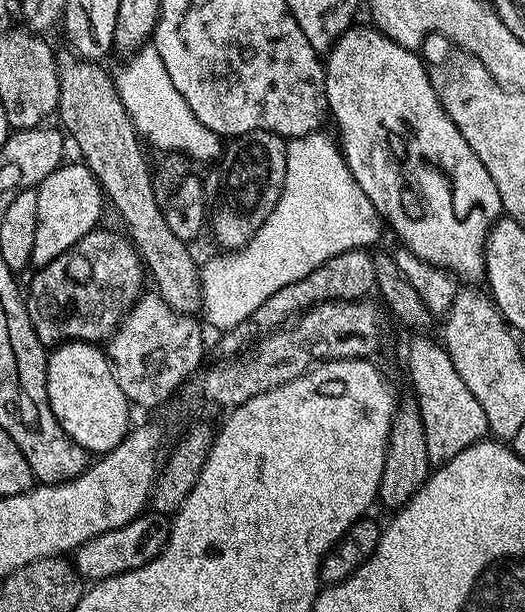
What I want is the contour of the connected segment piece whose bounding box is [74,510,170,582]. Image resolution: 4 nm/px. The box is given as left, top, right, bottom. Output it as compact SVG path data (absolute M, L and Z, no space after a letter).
M155 510L145 511L135 516L126 526L118 530L110 530L101 536L95 536L93 540L87 540L81 548L75 549L74 567L88 582L99 582L111 576L126 574L138 566L155 560L157 554L164 549L169 531L170 520L165 513Z

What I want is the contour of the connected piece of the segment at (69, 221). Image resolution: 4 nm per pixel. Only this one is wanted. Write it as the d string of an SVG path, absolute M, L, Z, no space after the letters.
M83 162L61 163L38 185L38 230L34 234L32 264L43 266L54 262L58 254L70 250L85 234L93 231L100 220L106 197L92 171Z

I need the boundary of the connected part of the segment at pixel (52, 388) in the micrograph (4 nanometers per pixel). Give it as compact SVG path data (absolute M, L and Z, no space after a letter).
M70 340L48 352L46 390L50 410L62 430L89 454L112 452L130 431L130 401L118 386L112 361L103 347L87 340Z

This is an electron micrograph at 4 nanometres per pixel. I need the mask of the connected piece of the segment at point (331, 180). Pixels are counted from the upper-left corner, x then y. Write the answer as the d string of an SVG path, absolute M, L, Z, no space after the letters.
M317 130L315 132L311 132L310 134L306 134L305 136L293 136L291 139L287 141L288 146L288 157L286 158L286 178L284 179L284 185L282 186L282 194L278 198L278 202L274 206L274 210L270 214L270 218L266 218L266 222L262 222L262 226L258 230L258 234L254 234L254 238L250 238L250 242L246 242L244 244L244 247L237 248L235 250L228 250L225 251L223 254L224 256L212 256L209 258L208 261L203 261L203 263L200 264L200 289L202 290L202 298L200 299L201 305L202 305L202 316L203 319L206 321L208 319L208 324L212 328L217 328L217 333L223 334L225 332L228 332L233 328L234 326L238 326L242 322L246 322L246 318L250 318L250 314L254 314L254 310L258 310L258 306L262 306L262 302L266 302L266 298L270 298L271 296L276 293L277 290L282 290L282 286L290 286L290 282L298 282L302 278L306 278L306 274L310 274L310 270L318 270L318 266L322 266L322 262L326 262L330 258L334 258L338 254L342 254L343 252L349 252L350 250L354 250L355 248L362 248L365 250L371 249L373 246L371 244L376 244L380 240L380 224L382 228L382 217L380 215L380 211L377 210L377 208L374 206L374 202L370 202L370 198L366 198L366 194L362 194L362 186L358 186L358 182L354 182L354 174L350 174L350 170L348 169L348 164L344 160L344 154L340 150L340 145L337 143L335 139L332 140L328 136L323 136L323 131Z

